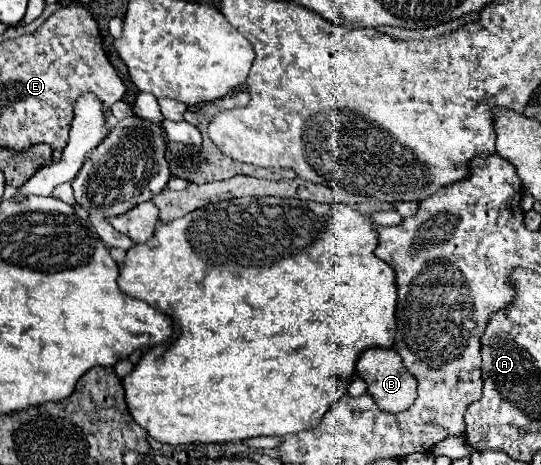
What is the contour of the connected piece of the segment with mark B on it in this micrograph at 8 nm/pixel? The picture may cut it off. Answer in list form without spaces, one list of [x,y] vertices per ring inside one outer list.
[[[369,348],[365,350],[359,360],[357,360],[357,368],[355,368],[355,374],[365,380],[367,384],[367,392],[371,394],[371,398],[375,400],[375,404],[383,410],[383,412],[389,412],[389,414],[397,414],[397,412],[403,412],[407,410],[415,398],[417,398],[417,380],[413,378],[413,374],[403,366],[399,354],[389,348]]]

